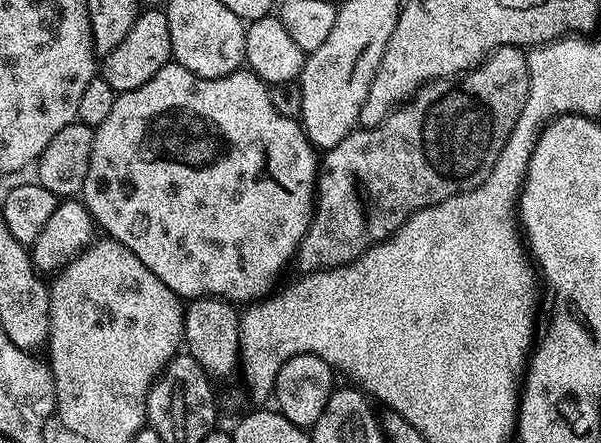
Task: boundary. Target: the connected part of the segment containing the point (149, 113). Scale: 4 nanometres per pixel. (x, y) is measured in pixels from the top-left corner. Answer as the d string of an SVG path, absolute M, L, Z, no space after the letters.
M170 63L164 65L143 87L135 91L118 93L115 107L107 114L107 119L93 130L91 143L91 167L87 167L87 179L83 179L79 197L85 210L93 216L94 222L106 229L112 240L123 243L171 291L182 299L194 297L219 297L223 301L238 303L256 303L274 288L273 284L281 277L281 272L296 258L297 248L313 218L313 207L317 191L319 172L319 153L309 142L309 136L301 128L300 120L279 115L271 104L270 86L260 81L248 71L228 73L226 77L197 77L182 65Z

